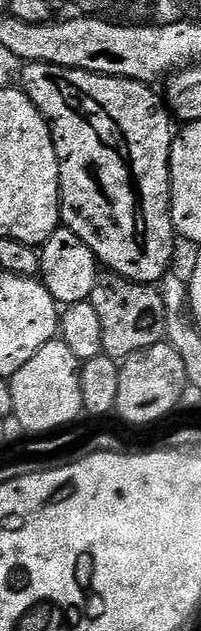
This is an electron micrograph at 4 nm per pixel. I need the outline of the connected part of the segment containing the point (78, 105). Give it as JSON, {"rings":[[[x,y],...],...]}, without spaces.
{"rings":[[[31,62],[21,71],[20,82],[26,91],[26,95],[32,100],[32,104],[41,112],[46,123],[50,125],[50,134],[54,138],[54,147],[58,157],[60,168],[60,188],[62,189],[62,212],[61,221],[65,229],[70,230],[88,248],[92,248],[95,258],[109,273],[119,274],[133,282],[144,282],[147,284],[161,283],[167,274],[171,273],[174,262],[174,242],[176,235],[172,216],[170,215],[170,149],[174,143],[175,127],[170,127],[172,114],[167,103],[161,97],[159,99],[153,94],[151,87],[145,82],[133,82],[127,78],[109,78],[103,74],[93,74],[83,70],[66,70],[63,66],[53,66],[43,62]]]}

